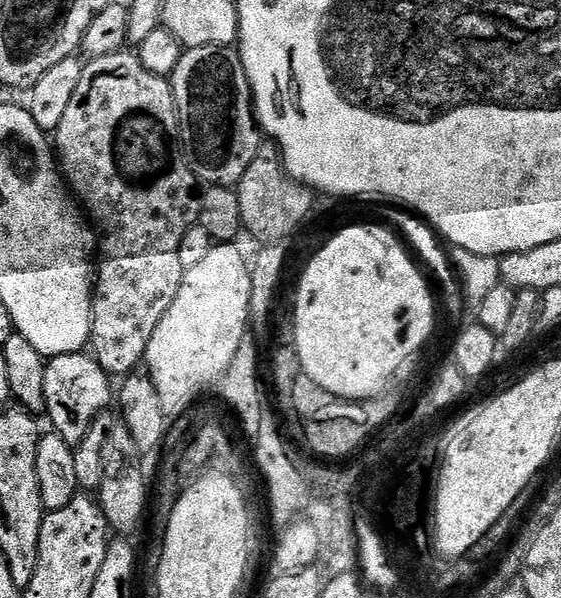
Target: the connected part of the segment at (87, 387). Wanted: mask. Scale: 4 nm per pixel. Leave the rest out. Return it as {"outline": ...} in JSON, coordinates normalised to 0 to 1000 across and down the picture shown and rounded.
{"outline":[[[152,589],[134,592],[114,592],[86,600],[80,607],[80,627],[77,629],[77,649],[80,651],[80,692],[94,704],[93,717],[112,736],[125,742],[143,742],[155,729],[171,699],[182,697],[194,679],[194,671],[203,671],[205,645],[200,645],[198,627],[173,605],[171,597]]]}

